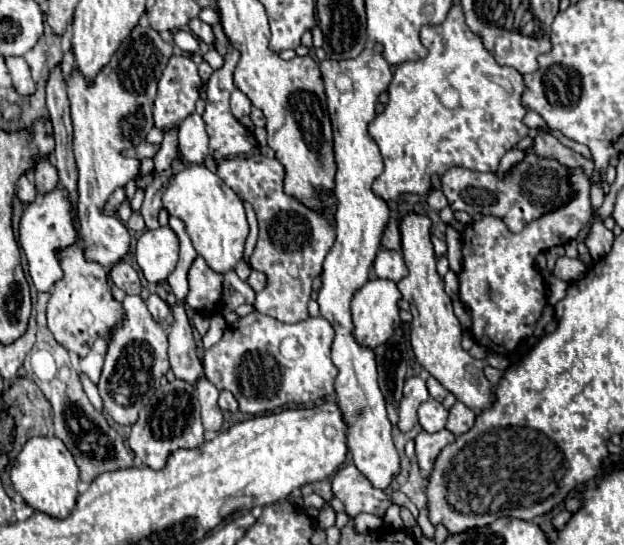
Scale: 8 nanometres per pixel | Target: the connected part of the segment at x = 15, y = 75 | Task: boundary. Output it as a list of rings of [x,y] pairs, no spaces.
[[[5,58],[7,62],[7,68],[9,68],[9,74],[13,78],[13,86],[19,94],[23,96],[31,96],[35,92],[35,82],[31,78],[31,70],[27,66],[27,62],[23,58]]]

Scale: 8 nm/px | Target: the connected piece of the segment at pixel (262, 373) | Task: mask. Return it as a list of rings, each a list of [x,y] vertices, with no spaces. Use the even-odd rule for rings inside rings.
[[[255,310],[229,326],[223,338],[205,352],[205,378],[219,390],[229,390],[237,398],[239,410],[245,414],[269,412],[285,404],[315,402],[333,394],[333,382],[337,376],[337,368],[331,362],[333,336],[333,326],[321,316],[297,324],[285,324]],[[285,338],[297,342],[297,348],[289,358],[281,354],[281,342]]]

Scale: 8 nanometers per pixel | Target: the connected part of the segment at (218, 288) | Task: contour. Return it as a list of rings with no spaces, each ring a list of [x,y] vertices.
[[[195,258],[189,270],[189,296],[187,306],[195,312],[211,316],[221,302],[223,276],[215,274],[203,258]]]

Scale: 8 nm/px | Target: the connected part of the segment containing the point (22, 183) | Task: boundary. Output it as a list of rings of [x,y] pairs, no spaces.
[[[23,174],[23,176],[19,178],[19,182],[17,182],[17,196],[19,196],[19,200],[21,200],[23,204],[33,202],[33,200],[37,198],[35,184],[33,184],[33,182],[27,178],[27,174]]]

